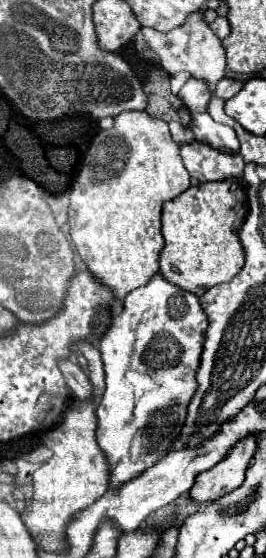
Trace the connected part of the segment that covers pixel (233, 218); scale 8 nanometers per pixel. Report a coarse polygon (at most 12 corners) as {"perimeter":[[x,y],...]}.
{"perimeter":[[240,179],[162,207],[160,273],[202,297],[244,265]]}

